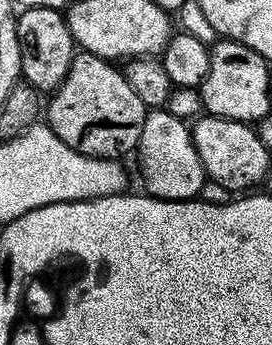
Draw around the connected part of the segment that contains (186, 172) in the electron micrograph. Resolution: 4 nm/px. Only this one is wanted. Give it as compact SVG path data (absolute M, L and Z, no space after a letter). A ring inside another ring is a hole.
M151 112L148 113L147 119L145 120L145 128L141 128L141 140L139 141L137 147L137 155L139 154L139 170L143 173L143 182L147 187L145 187L146 193L152 198L165 198L169 202L181 202L184 200L191 200L196 197L195 194L195 170L197 174L197 167L199 166L199 157L197 156L197 148L193 144L191 139L191 131L189 129L188 123L183 123L181 119L174 118L171 114L163 114L167 112Z

